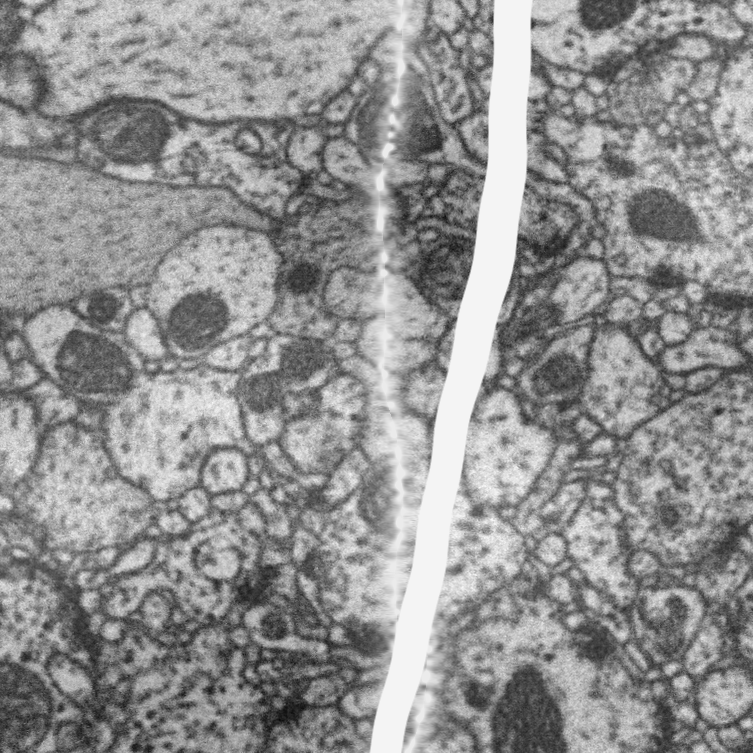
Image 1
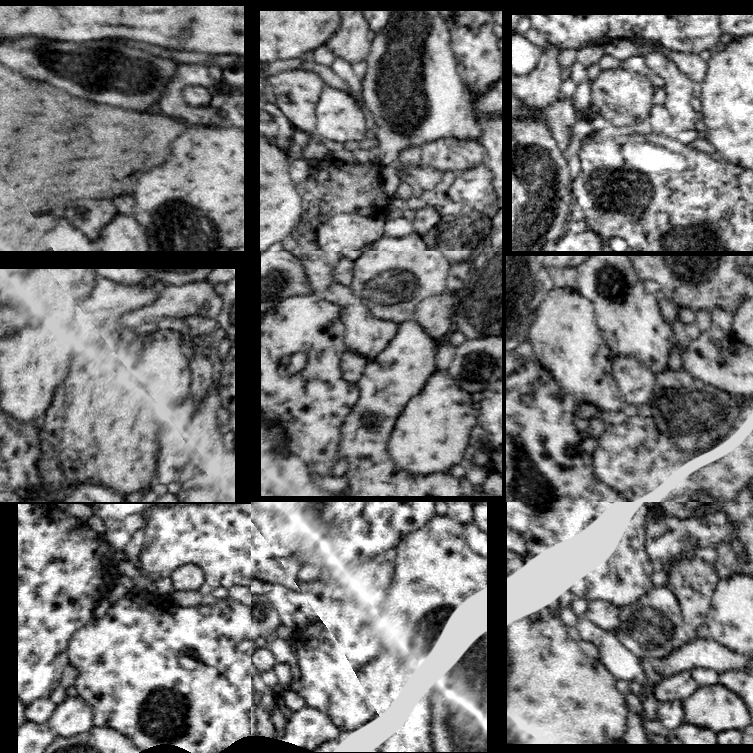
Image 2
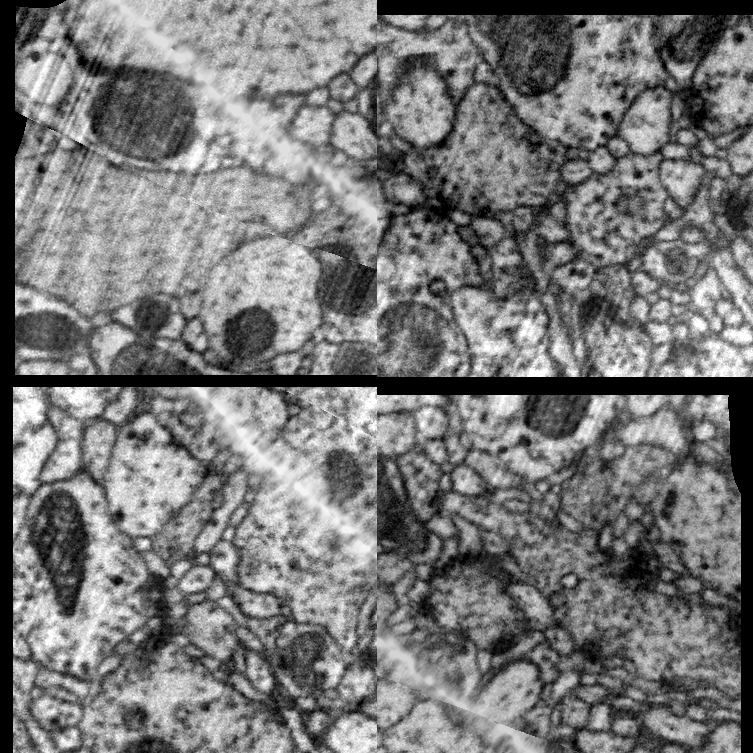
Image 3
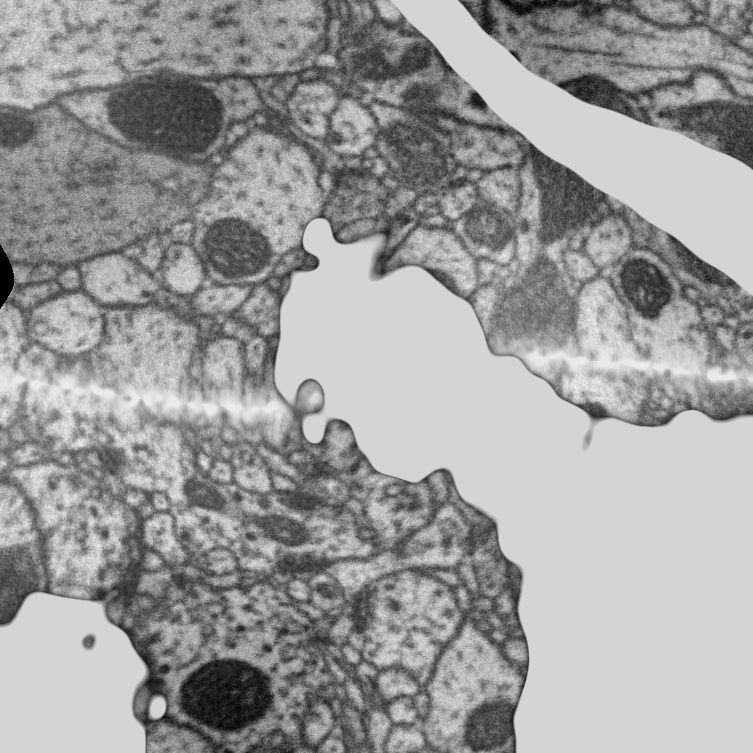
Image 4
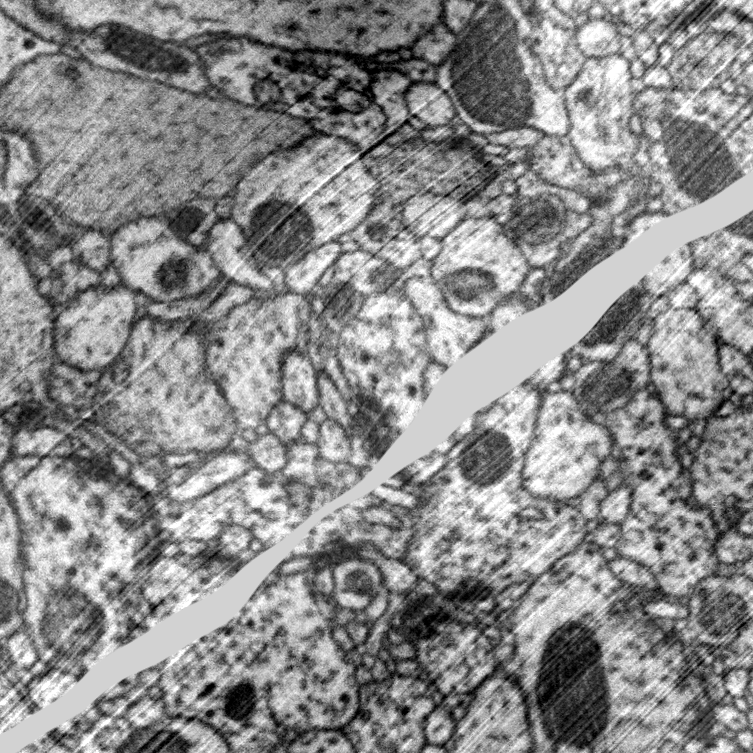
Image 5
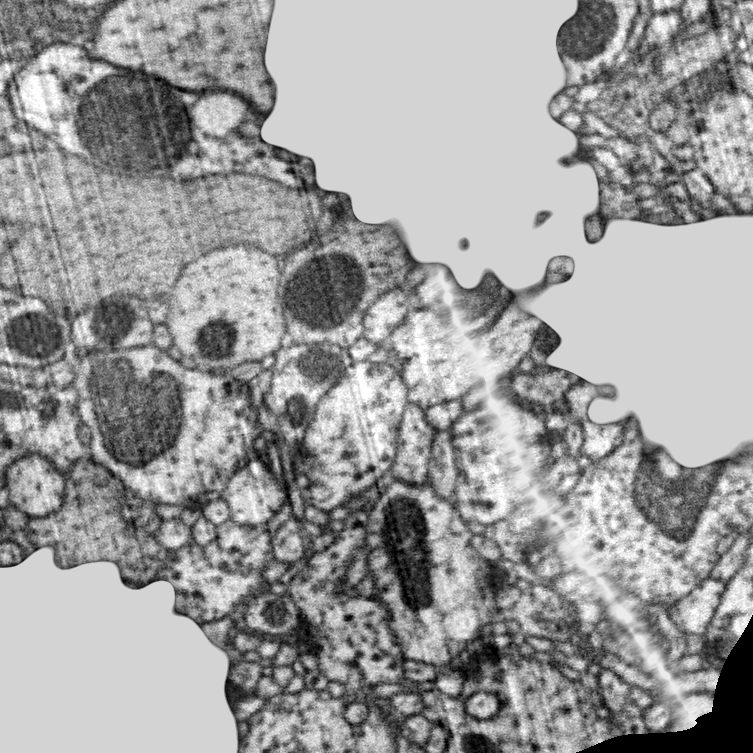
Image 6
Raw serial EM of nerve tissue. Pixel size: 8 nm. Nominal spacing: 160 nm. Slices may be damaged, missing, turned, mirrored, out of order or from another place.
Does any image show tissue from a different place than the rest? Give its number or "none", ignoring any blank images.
none

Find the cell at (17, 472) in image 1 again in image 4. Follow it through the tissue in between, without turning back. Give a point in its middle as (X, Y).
(73, 324)

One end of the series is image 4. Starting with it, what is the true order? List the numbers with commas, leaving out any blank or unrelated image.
4, 2, 5, 1, 3, 6

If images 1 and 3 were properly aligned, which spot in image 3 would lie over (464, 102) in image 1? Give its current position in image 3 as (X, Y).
(447, 498)

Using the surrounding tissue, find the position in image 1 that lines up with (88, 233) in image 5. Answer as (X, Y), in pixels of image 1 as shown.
(0, 317)

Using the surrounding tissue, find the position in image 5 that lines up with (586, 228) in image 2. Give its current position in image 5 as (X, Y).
(674, 199)

